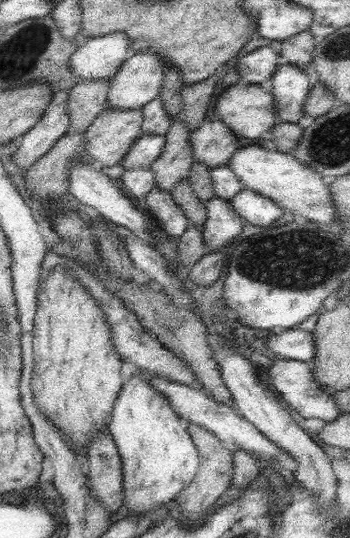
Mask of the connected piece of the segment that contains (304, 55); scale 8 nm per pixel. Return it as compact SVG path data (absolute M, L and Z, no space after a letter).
M308 30L297 33L282 42L279 47L277 65L289 64L306 68L312 60L315 40Z

